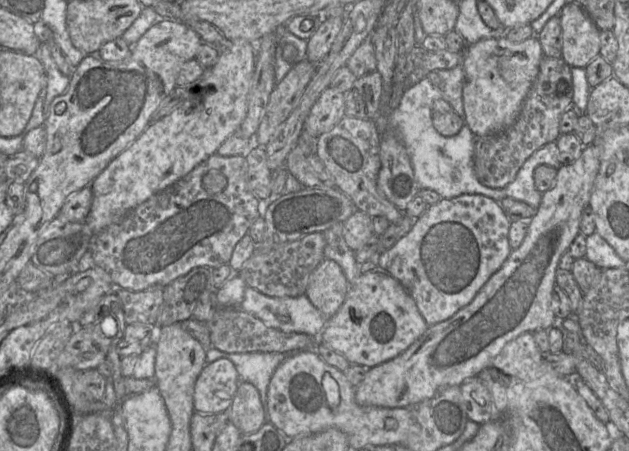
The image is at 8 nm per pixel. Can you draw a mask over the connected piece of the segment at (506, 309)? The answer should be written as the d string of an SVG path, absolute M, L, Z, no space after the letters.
M596 143L584 147L580 157L569 165L561 165L558 168L555 183L548 191L542 194L542 199L537 212L533 218L529 220L529 228L521 245L512 250L509 257L505 260L502 266L488 279L483 287L478 291L474 299L465 307L461 308L449 319L428 326L427 330L404 352L395 358L388 360L380 365L374 366L366 371L366 375L362 382L355 388L355 399L360 406L376 406L384 408L403 408L410 407L413 404L419 403L435 396L435 394L443 388L461 385L464 381L477 377L481 371L487 368L493 359L501 352L503 347L509 341L517 338L525 332L535 332L537 330L548 330L558 324L558 320L552 309L552 293L556 286L556 274L559 269L559 261L562 255L569 250L570 245L580 233L580 223L584 210L589 207L593 186L596 176L600 169L600 148Z

